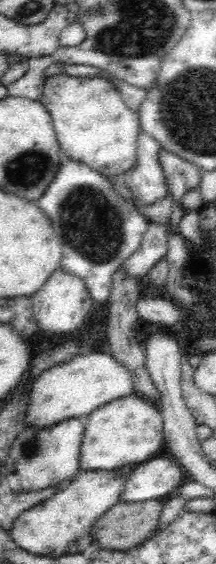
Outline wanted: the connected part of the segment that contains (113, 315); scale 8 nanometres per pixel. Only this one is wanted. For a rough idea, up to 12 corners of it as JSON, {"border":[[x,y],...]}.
{"border":[[118,268],[108,298],[107,340],[133,373],[137,396],[160,406],[135,338],[137,278]]}

